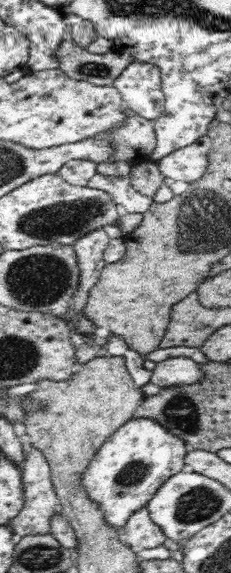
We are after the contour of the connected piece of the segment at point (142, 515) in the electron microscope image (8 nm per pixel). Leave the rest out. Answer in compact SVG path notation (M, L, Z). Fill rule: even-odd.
M148 507L140 509L129 517L123 528L127 536L126 544L135 550L161 546L166 539L160 526L151 520Z

